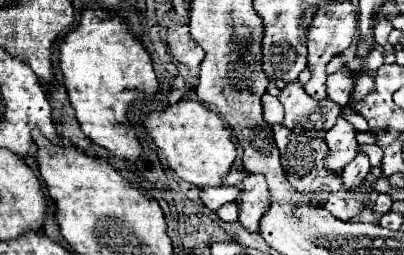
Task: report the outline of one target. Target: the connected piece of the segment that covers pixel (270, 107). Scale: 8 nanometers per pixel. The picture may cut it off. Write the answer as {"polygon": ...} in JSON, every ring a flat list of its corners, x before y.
{"polygon":[[263,94,261,104,263,104,263,118,265,118,267,124,279,124,279,122,283,122,283,106,277,100,277,96]]}

